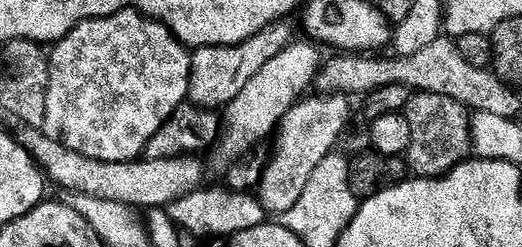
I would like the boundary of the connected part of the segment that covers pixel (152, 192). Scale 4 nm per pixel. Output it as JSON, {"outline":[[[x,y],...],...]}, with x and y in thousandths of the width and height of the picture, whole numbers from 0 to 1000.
{"outline":[[[111,599],[90,623],[98,668],[98,704],[113,733],[111,749],[144,765],[165,794],[190,810],[213,810],[261,842],[320,842],[330,818],[383,765],[389,737],[389,672],[374,632],[330,632],[324,640],[285,640],[255,656],[203,656],[197,644],[174,644],[142,607]]]}

